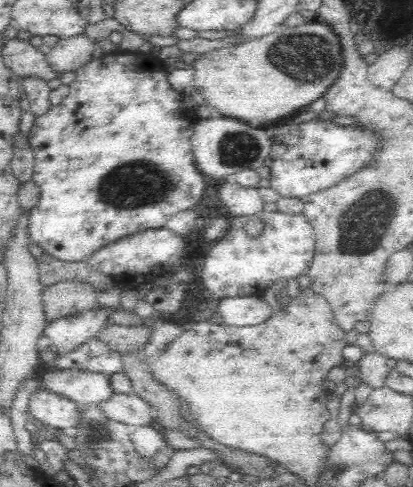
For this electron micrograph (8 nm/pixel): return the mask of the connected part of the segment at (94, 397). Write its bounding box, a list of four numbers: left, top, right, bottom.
[38,371,115,406]

